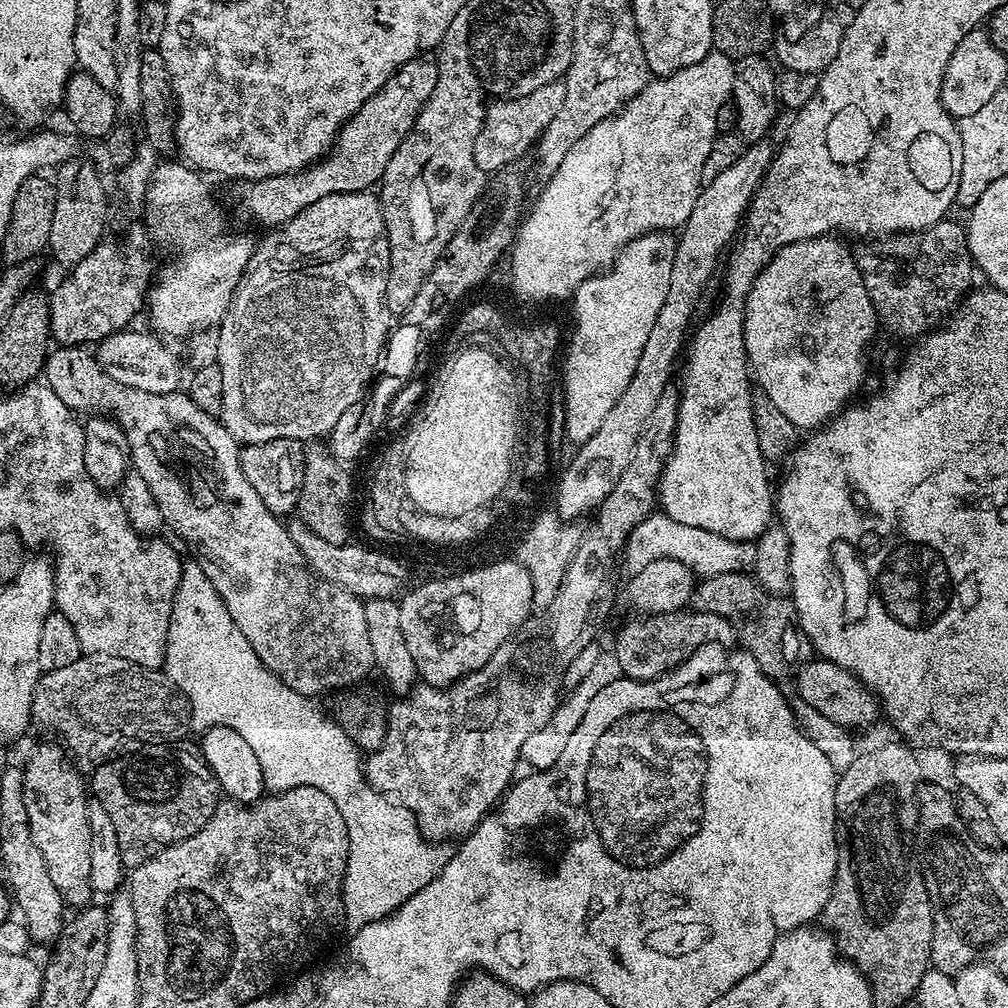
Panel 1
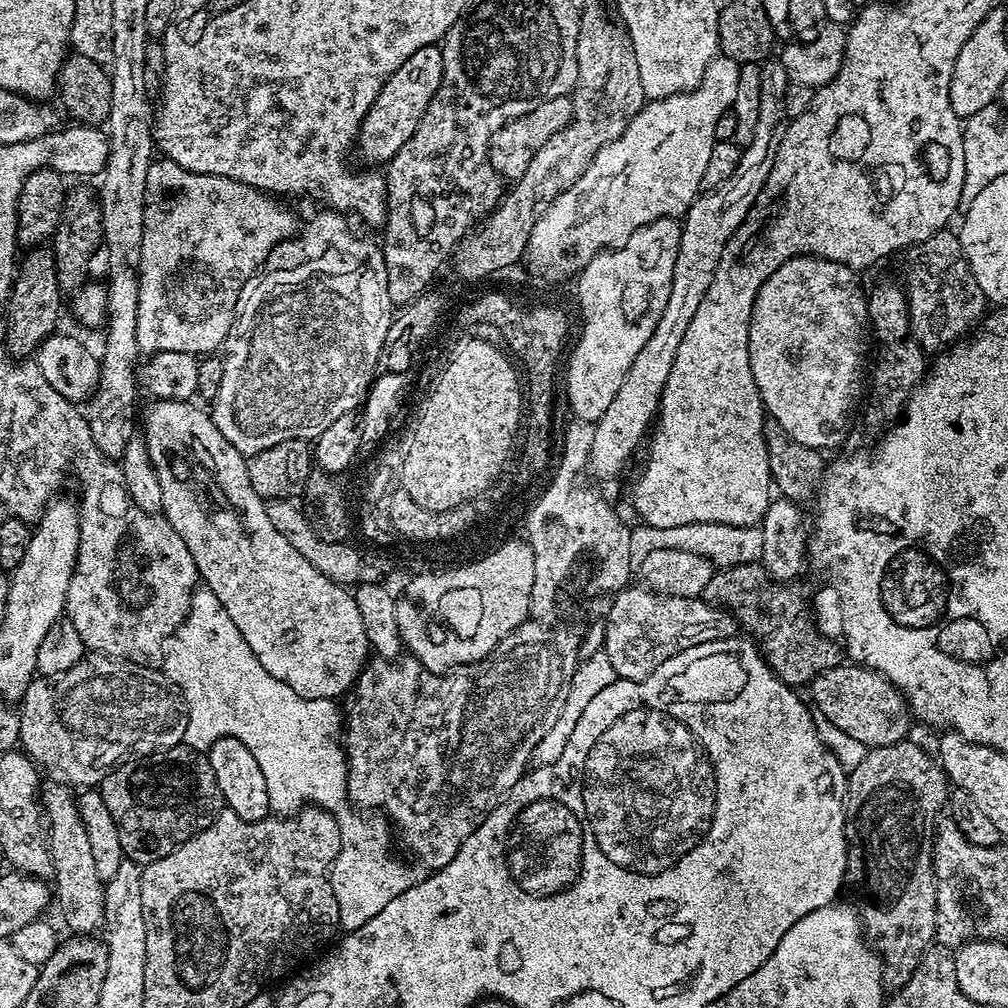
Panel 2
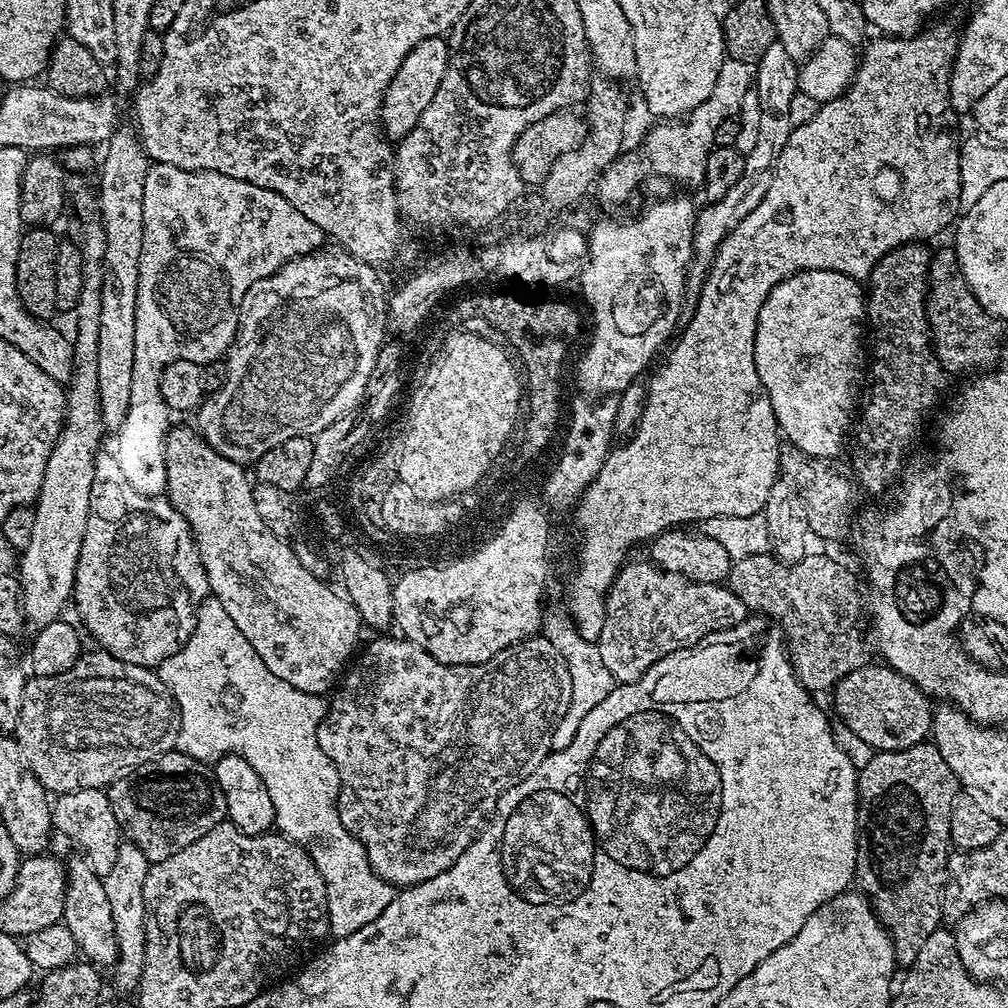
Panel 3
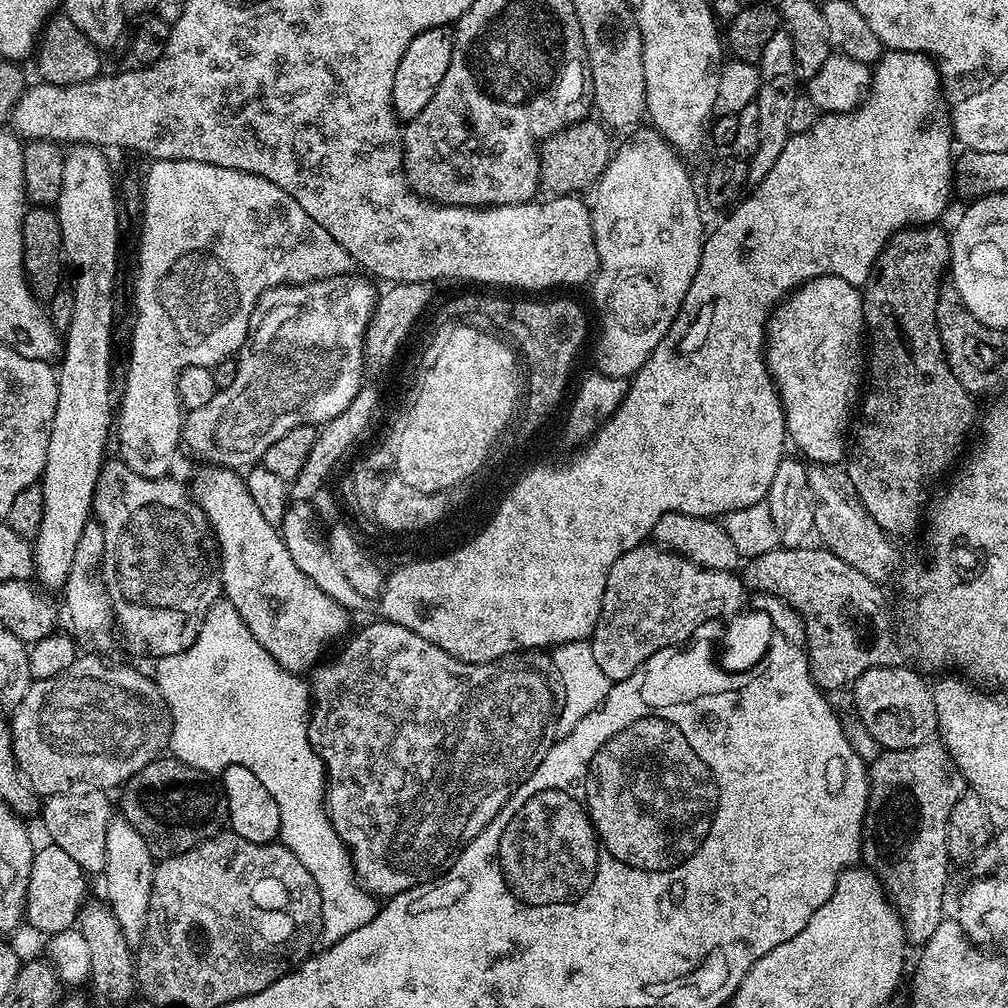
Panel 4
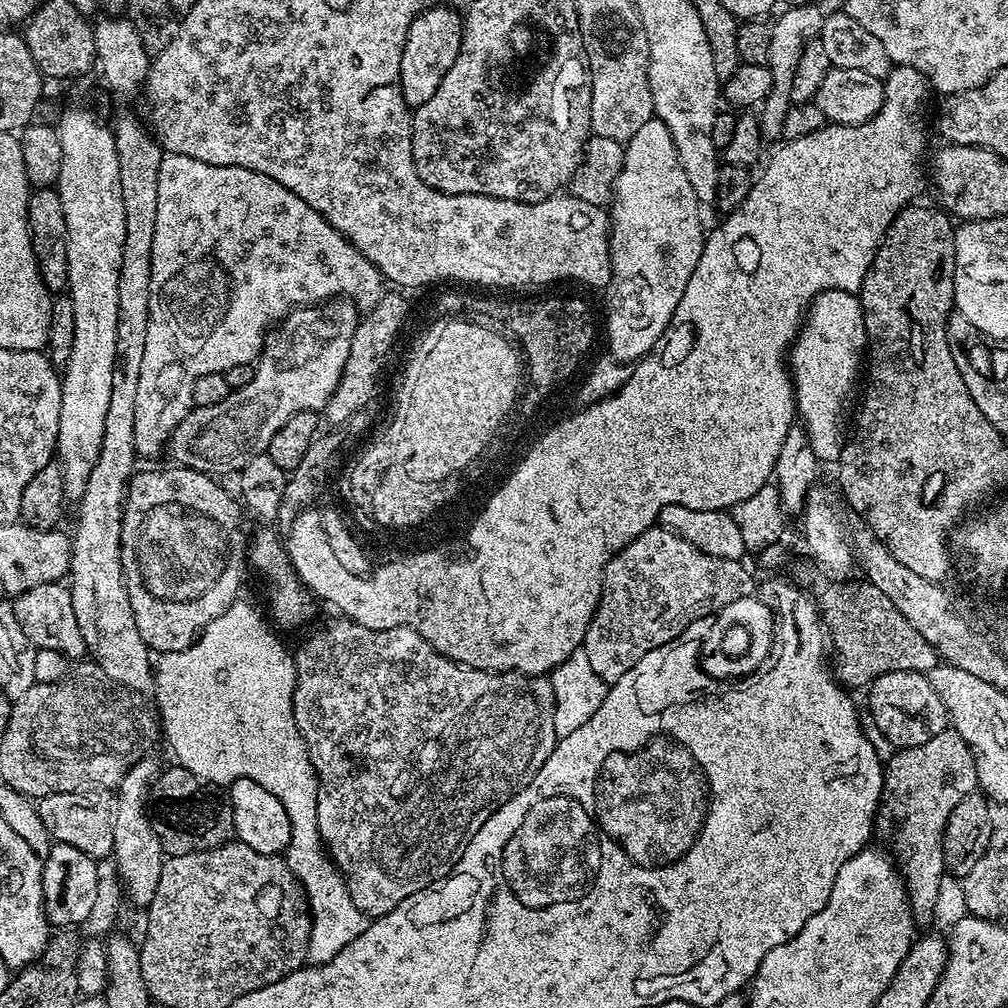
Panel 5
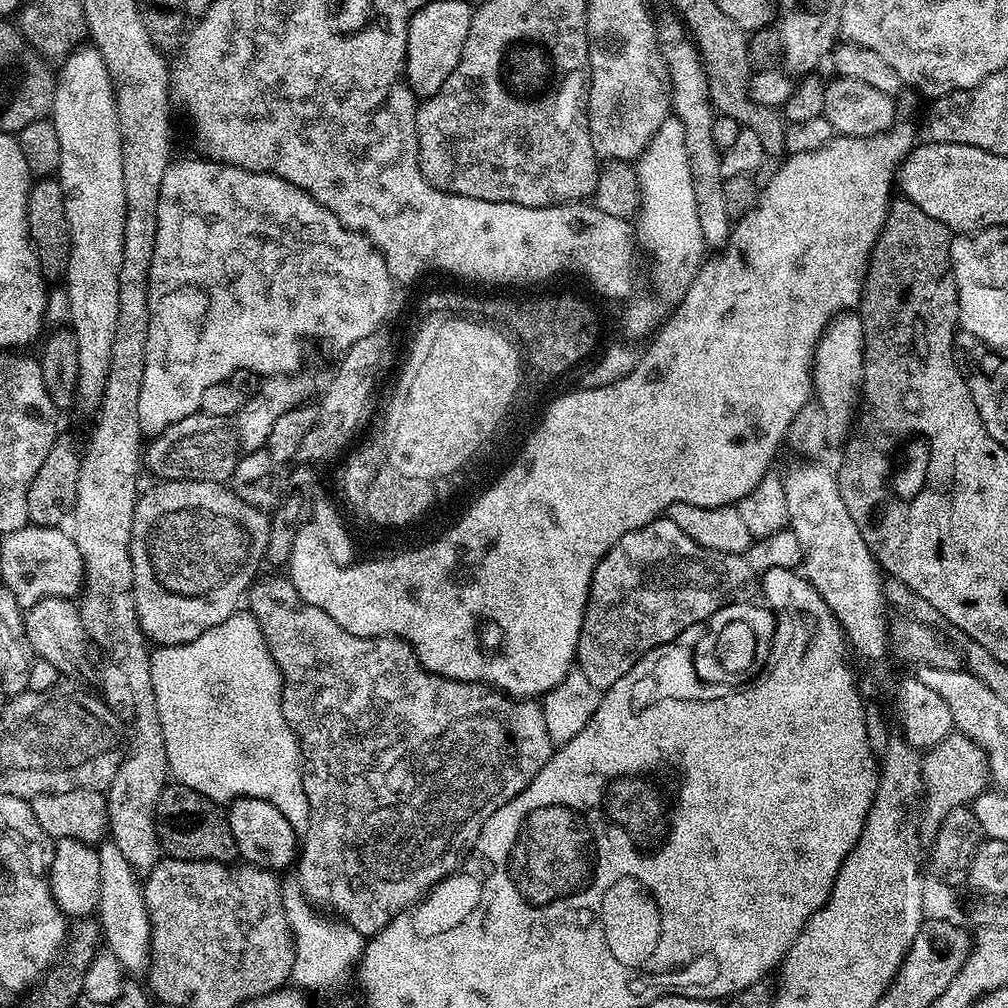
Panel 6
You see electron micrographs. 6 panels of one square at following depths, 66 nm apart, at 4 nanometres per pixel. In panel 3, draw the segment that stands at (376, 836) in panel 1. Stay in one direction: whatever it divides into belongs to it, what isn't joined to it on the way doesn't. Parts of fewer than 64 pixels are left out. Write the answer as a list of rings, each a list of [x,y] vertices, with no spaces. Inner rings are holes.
[[[344,827],[332,836],[332,840],[328,840],[328,844],[324,844],[324,836],[320,836],[320,840],[310,840],[308,846],[315,851],[313,860],[316,869],[327,886],[329,931],[333,937],[345,936],[378,918],[393,900],[396,890],[374,874],[360,840],[350,835]],[[328,844],[332,844],[332,848],[328,848]]]

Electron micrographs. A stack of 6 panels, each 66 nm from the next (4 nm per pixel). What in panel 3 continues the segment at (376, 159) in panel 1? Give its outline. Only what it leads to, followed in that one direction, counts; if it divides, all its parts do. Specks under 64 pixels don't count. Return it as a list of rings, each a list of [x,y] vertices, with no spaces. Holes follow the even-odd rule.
[[[444,36],[426,38],[406,54],[402,66],[392,75],[390,86],[384,95],[384,105],[380,108],[379,123],[384,123],[383,135],[389,141],[399,142],[404,139],[414,126],[418,126],[418,118],[422,118],[422,110],[430,106],[434,94],[438,94],[438,86],[448,69],[448,42]]]

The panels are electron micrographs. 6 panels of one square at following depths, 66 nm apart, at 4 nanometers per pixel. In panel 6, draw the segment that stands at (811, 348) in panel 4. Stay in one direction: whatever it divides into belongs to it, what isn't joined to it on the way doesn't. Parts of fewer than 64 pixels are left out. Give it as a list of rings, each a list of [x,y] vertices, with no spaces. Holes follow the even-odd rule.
[[[855,311],[841,312],[820,337],[820,343],[816,345],[816,359],[812,361],[814,400],[824,412],[824,427],[829,437],[832,435],[834,439],[843,441],[849,435],[863,379],[864,324]]]

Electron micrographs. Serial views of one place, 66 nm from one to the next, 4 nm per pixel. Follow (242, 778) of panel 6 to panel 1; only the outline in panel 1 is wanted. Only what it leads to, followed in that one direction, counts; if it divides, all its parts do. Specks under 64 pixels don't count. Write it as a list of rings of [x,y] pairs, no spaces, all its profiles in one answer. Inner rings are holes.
[[[195,562],[184,565],[180,576],[176,597],[172,603],[172,617],[168,627],[168,641],[164,647],[164,667],[173,682],[192,707],[192,728],[203,730],[214,726],[230,726],[246,738],[246,743],[258,754],[258,763],[262,766],[264,786],[269,793],[285,792],[298,786],[314,786],[330,798],[342,810],[342,818],[348,827],[348,836],[368,828],[372,820],[380,820],[380,808],[372,804],[384,804],[387,796],[376,791],[368,783],[362,767],[362,752],[344,728],[331,715],[323,716],[315,699],[290,690],[275,674],[264,666],[254,654],[250,642],[242,635],[242,630],[234,626],[230,610],[222,602],[218,590],[206,578],[202,566]]]

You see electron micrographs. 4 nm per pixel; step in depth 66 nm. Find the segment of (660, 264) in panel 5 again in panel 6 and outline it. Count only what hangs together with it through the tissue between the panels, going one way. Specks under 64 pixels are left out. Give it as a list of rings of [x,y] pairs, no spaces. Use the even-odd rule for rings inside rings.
[[[669,118],[662,122],[658,134],[654,134],[644,153],[635,161],[634,171],[640,185],[634,240],[641,249],[644,247],[648,251],[652,259],[652,288],[661,301],[652,296],[633,299],[624,312],[624,332],[628,336],[647,337],[655,333],[665,319],[664,304],[679,304],[706,259],[704,235],[698,222],[698,202],[694,198],[694,178],[680,120]]]

